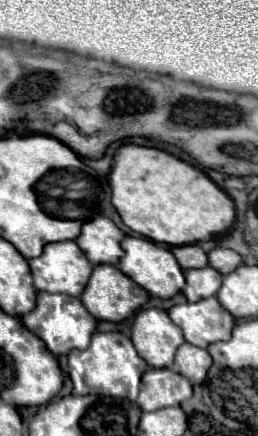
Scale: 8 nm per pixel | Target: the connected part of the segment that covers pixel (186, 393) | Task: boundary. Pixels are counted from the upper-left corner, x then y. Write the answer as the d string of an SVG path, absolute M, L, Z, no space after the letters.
M148 368L142 374L140 396L136 404L144 410L160 410L166 406L178 406L192 396L192 384L188 378L168 368Z

